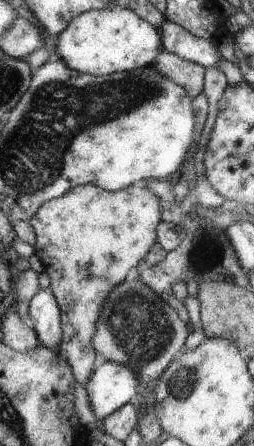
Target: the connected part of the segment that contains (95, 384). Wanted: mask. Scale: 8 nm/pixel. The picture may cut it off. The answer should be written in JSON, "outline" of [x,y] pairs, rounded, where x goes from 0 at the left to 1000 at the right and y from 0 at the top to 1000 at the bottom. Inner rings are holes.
{"outline":[[[437,809],[398,816],[343,861],[350,906],[386,951],[488,906],[528,899],[551,865],[555,843],[524,825]]]}

